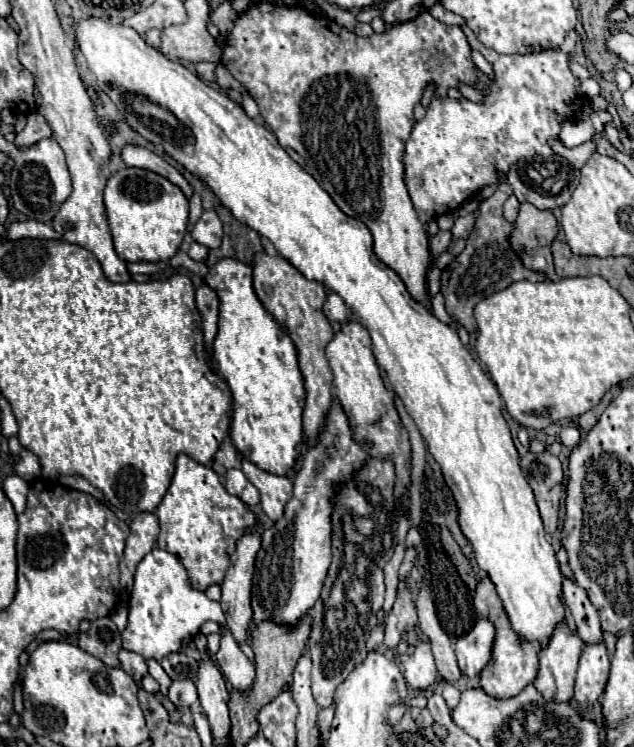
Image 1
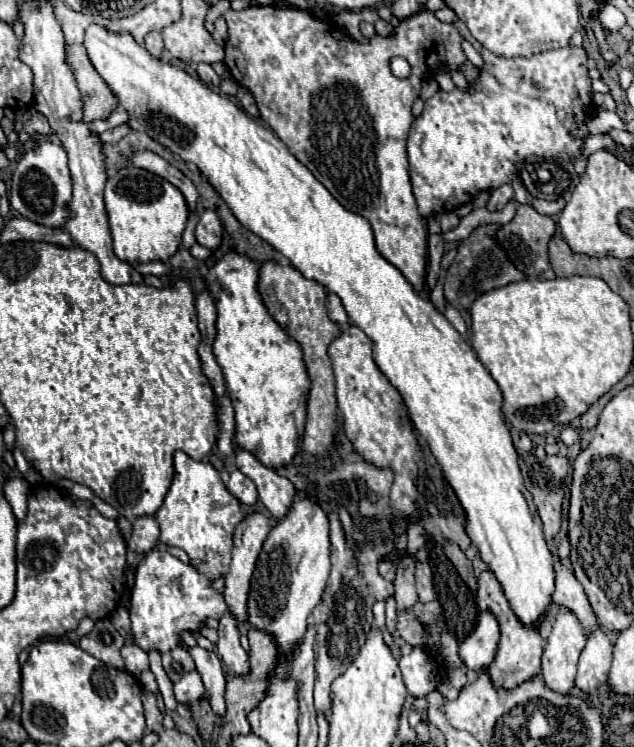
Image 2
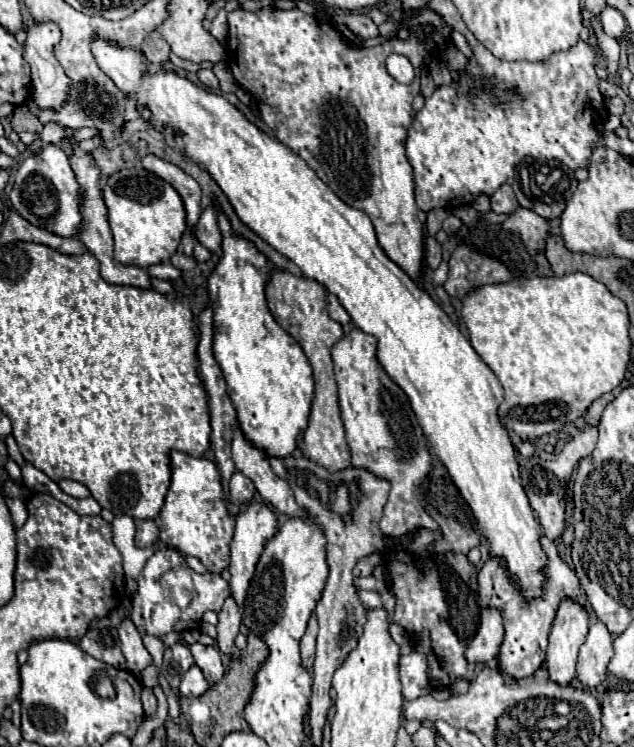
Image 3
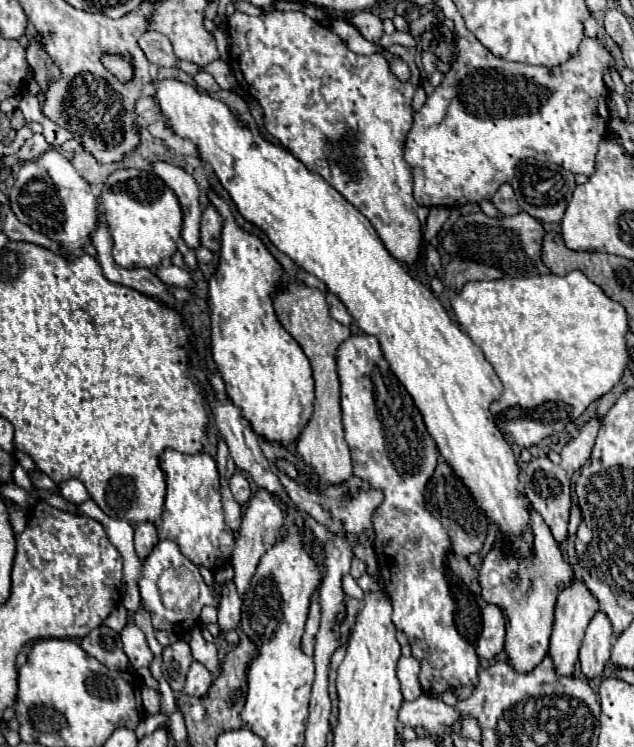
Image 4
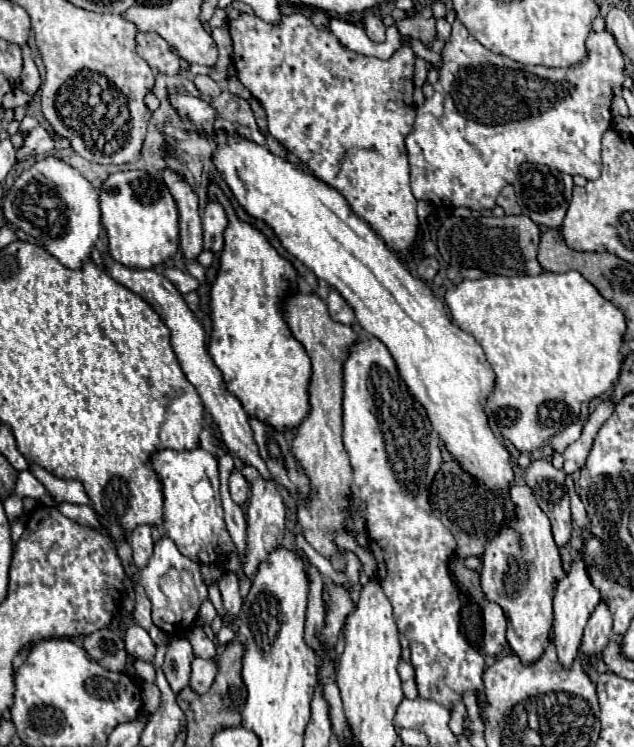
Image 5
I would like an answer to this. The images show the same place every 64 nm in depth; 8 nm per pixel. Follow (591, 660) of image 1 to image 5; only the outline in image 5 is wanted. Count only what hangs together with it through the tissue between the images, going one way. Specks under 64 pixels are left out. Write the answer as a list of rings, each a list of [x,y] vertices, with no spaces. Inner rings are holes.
[[[600,600],[596,610],[592,612],[582,638],[582,654],[590,660],[600,658],[600,652],[604,650],[604,644],[608,642],[608,636],[612,636],[612,614],[608,610],[608,604]]]

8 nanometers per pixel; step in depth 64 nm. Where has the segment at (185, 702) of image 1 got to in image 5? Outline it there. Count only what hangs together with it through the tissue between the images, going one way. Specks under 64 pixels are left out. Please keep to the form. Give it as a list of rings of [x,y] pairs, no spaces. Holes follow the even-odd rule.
[[[194,658],[192,662],[192,674],[190,674],[190,688],[198,694],[208,692],[216,676],[216,660],[214,658]]]

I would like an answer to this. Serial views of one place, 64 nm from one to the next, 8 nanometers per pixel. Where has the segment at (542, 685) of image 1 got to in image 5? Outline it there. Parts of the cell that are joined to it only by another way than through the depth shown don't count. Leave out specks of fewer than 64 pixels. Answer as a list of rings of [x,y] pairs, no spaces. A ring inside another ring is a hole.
[[[578,558],[576,562],[572,562],[566,576],[558,582],[556,596],[554,596],[554,638],[556,638],[558,658],[566,668],[574,662],[574,658],[580,652],[578,648],[580,648],[580,642],[582,642],[584,626],[588,622],[588,616],[592,614],[592,608],[596,608],[598,602],[600,602],[600,592],[592,584],[584,560]]]

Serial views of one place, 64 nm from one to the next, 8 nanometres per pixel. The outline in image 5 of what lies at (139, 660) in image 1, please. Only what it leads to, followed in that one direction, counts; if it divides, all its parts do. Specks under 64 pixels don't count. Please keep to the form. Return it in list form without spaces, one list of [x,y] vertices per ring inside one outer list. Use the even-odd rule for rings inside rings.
[[[132,624],[126,630],[124,644],[126,644],[128,654],[134,656],[134,658],[140,658],[140,660],[148,660],[150,662],[154,658],[154,654],[156,654],[156,644],[148,636],[148,632],[142,626],[138,626],[138,624]]]

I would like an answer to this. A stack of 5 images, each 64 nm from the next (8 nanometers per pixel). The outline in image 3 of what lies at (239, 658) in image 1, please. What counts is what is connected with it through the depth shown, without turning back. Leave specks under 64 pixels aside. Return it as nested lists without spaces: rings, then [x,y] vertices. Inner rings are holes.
[[[228,596],[224,600],[224,606],[222,610],[218,612],[218,648],[222,652],[226,652],[228,656],[238,656],[240,650],[234,648],[234,638],[238,634],[238,628],[240,628],[240,622],[242,622],[242,614],[240,614],[240,608],[238,604],[234,602],[232,596]]]

